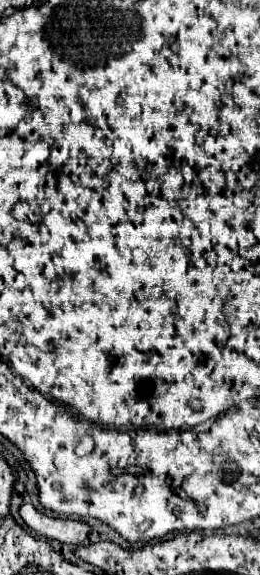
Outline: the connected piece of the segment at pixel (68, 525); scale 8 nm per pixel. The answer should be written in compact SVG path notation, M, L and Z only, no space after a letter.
M25 503L21 509L21 519L39 535L47 537L47 539L57 539L61 543L83 543L89 533L91 527L87 523L81 521L69 521L69 519L59 519L59 517L49 517L41 511L37 511L31 503Z

